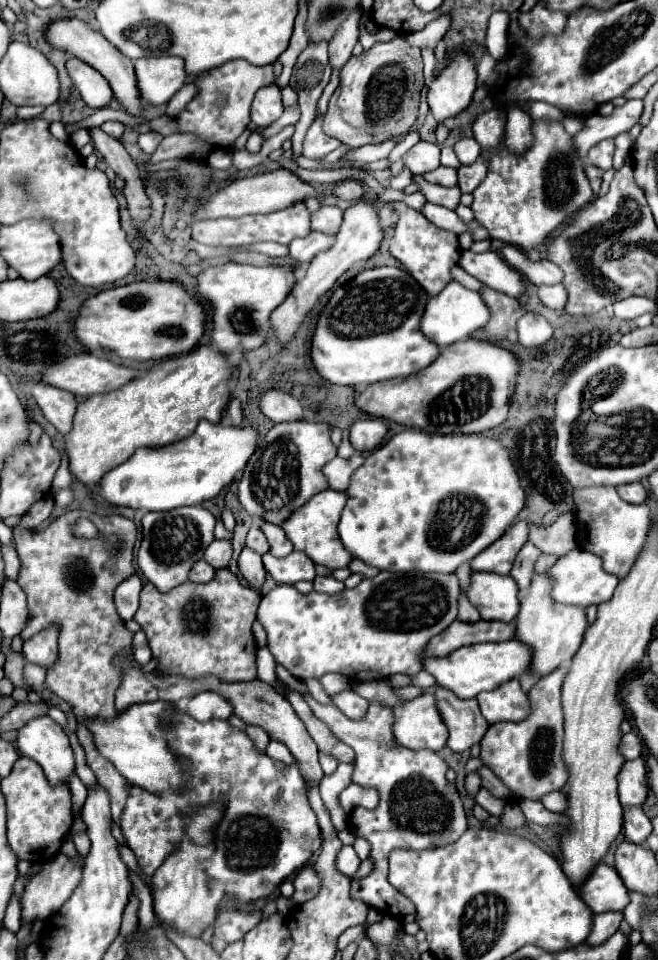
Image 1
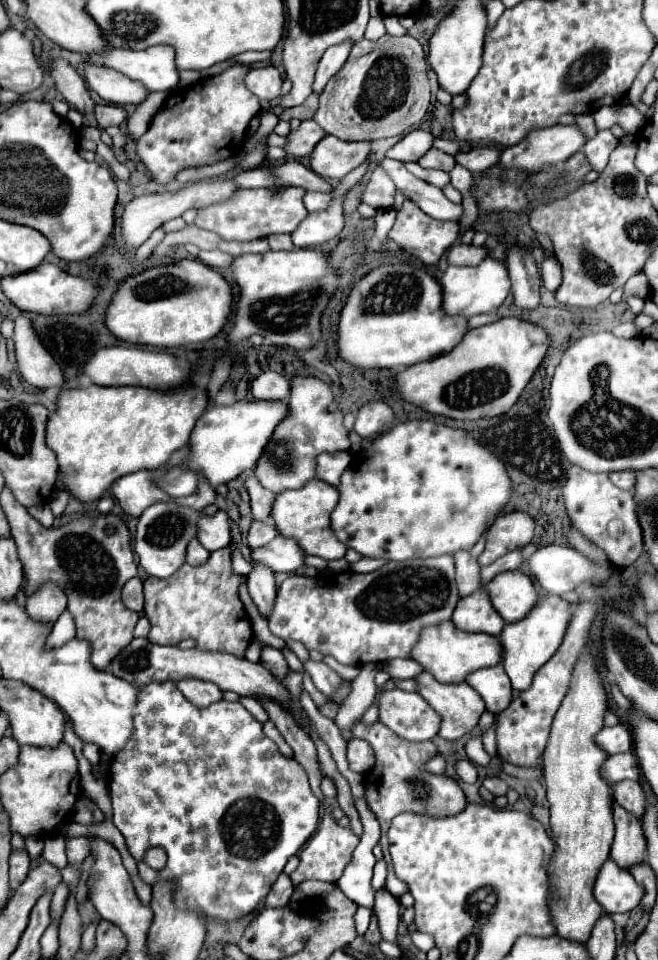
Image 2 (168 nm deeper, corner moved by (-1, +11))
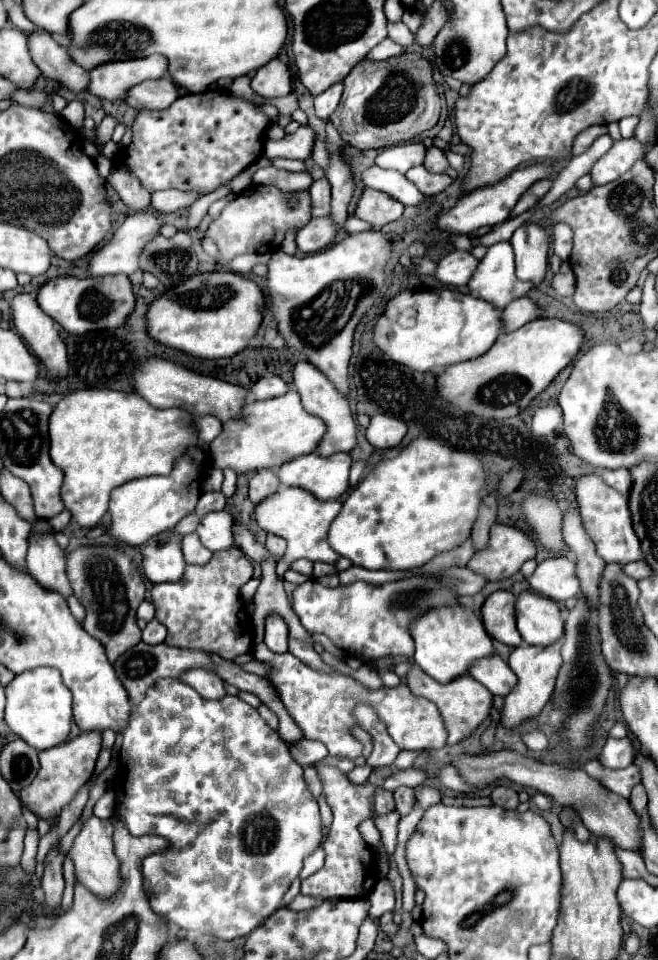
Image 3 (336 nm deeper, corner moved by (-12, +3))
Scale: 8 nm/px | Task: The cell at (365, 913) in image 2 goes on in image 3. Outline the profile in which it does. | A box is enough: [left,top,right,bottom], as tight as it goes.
[369,878,395,918]

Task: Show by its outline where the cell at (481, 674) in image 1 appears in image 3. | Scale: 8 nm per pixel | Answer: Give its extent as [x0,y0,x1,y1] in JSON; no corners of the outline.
[411,604,495,684]

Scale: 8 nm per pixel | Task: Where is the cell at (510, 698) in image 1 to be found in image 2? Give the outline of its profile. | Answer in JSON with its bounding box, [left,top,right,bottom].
[466,666,512,714]

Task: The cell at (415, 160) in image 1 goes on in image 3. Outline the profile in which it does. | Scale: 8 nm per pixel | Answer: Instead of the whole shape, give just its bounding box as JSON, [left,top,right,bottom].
[375,142,427,174]

